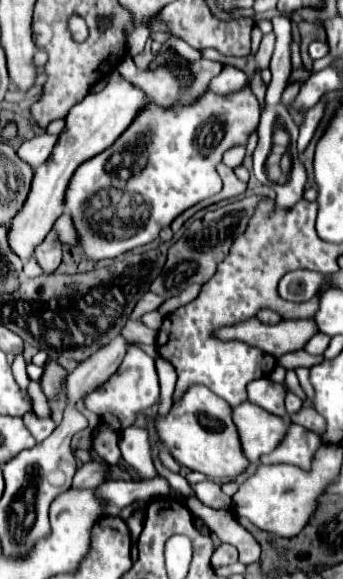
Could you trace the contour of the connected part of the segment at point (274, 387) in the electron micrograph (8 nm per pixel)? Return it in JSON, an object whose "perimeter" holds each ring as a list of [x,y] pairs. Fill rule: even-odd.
{"perimeter":[[[261,378],[261,380],[253,380],[251,384],[247,384],[247,394],[249,394],[249,402],[261,406],[263,410],[277,414],[277,416],[285,416],[285,388],[283,384],[275,384],[269,378]]]}

